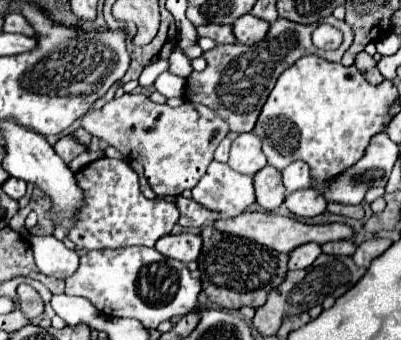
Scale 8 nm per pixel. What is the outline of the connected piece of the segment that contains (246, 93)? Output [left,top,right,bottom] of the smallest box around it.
[185,18,319,134]

